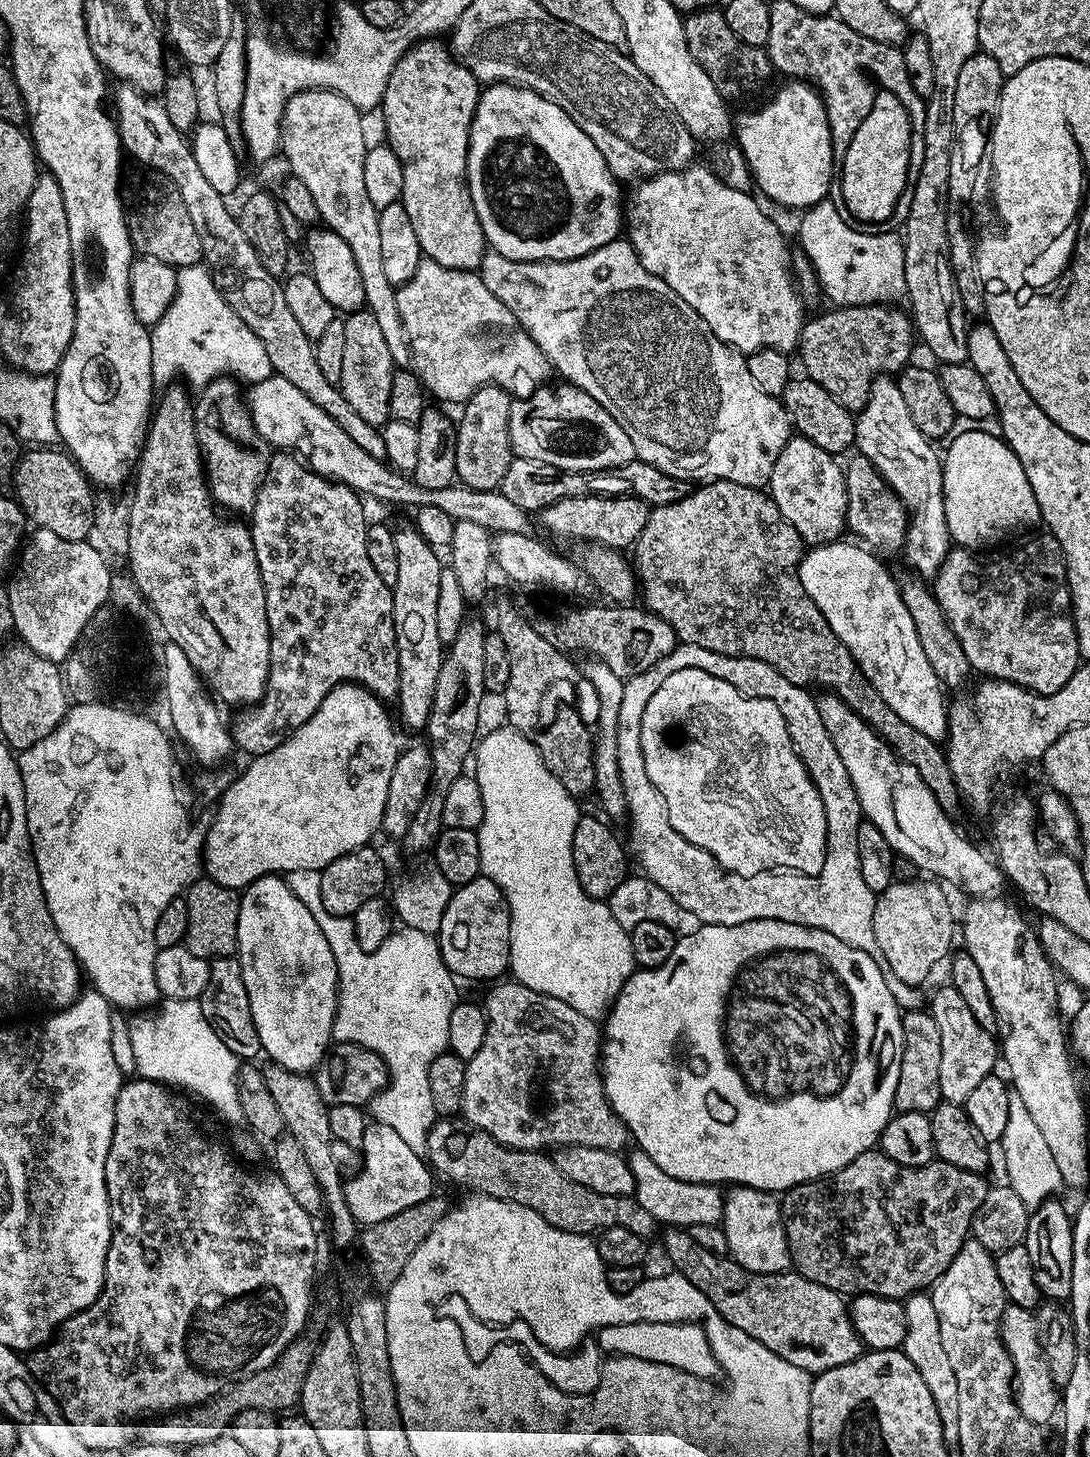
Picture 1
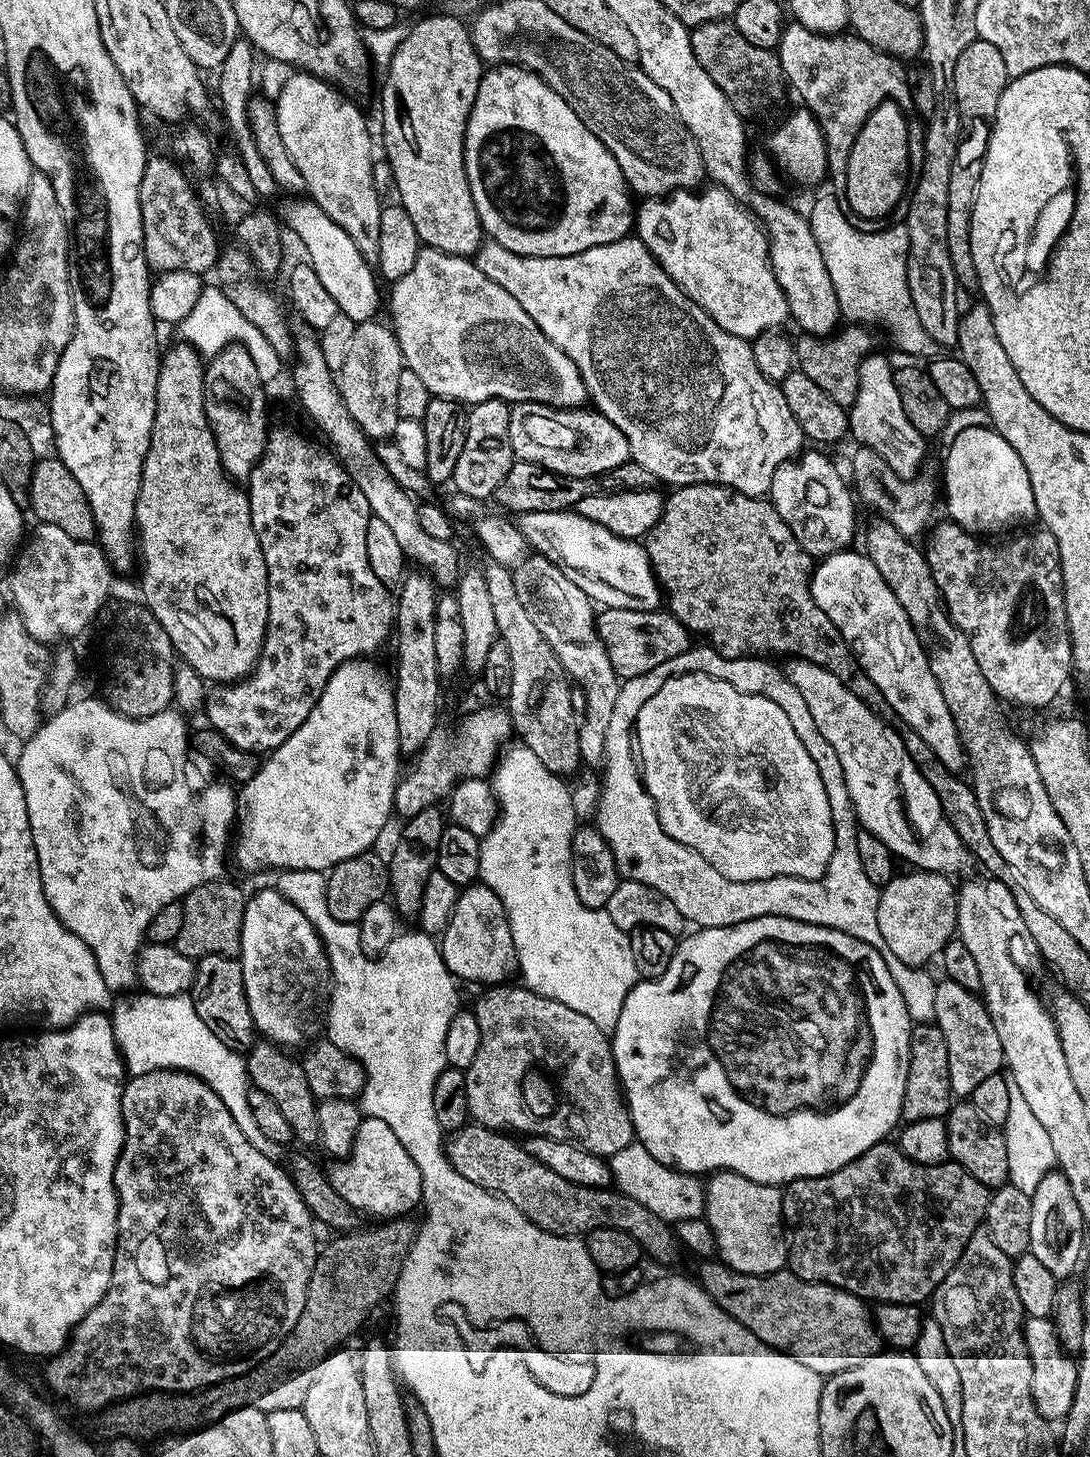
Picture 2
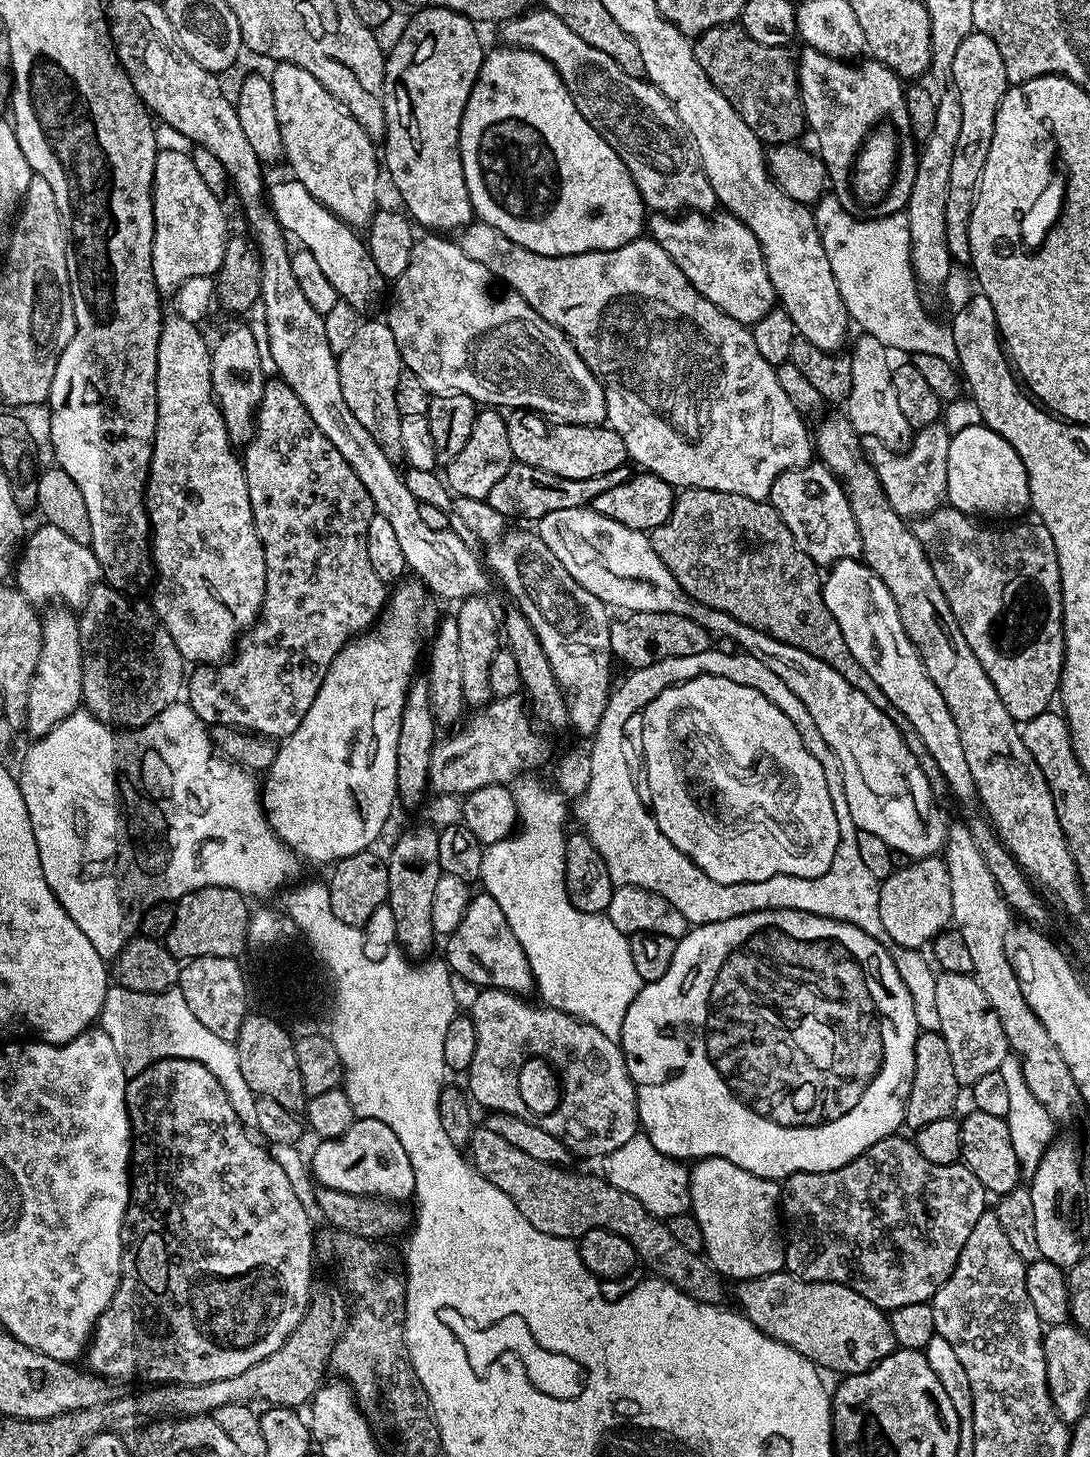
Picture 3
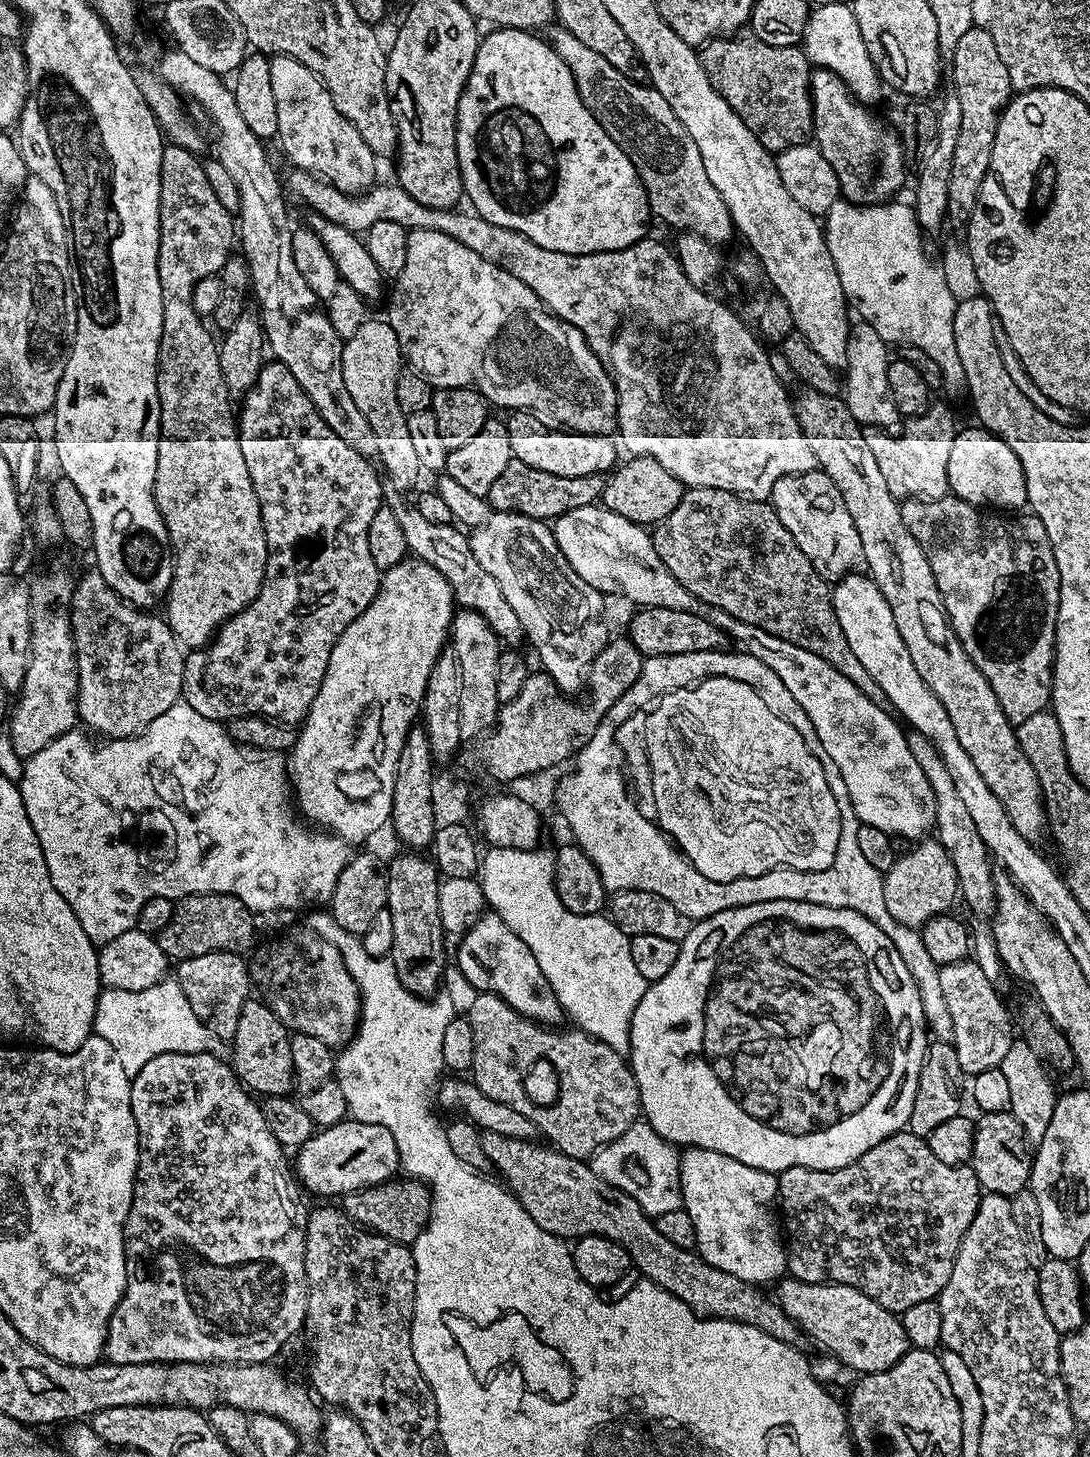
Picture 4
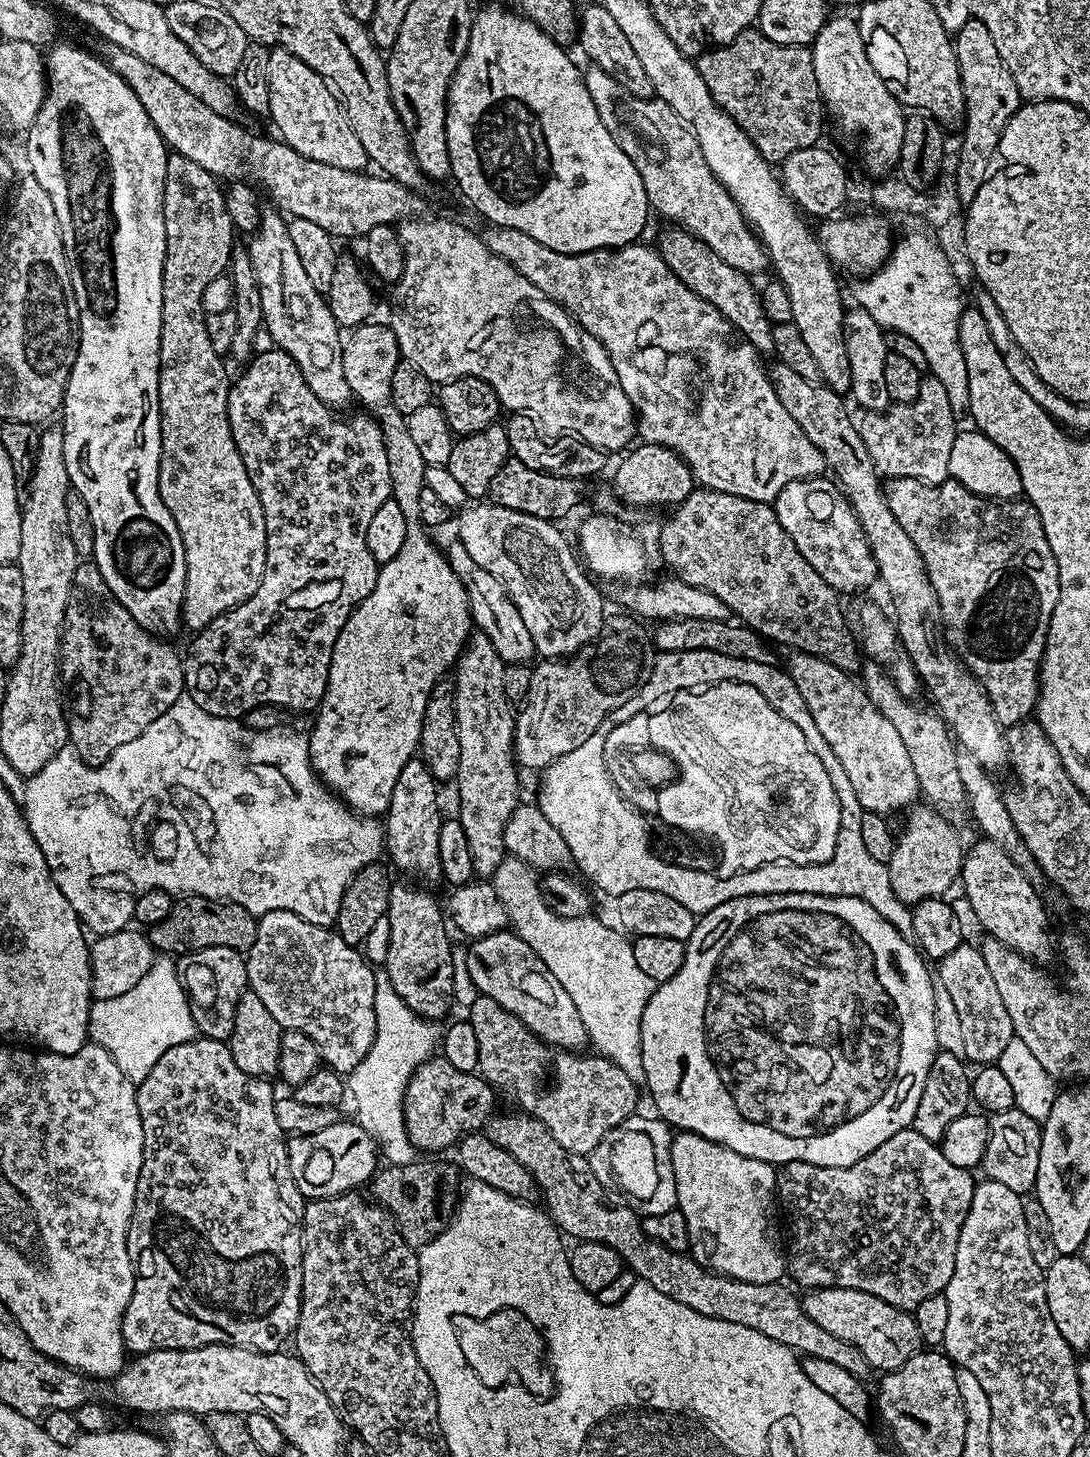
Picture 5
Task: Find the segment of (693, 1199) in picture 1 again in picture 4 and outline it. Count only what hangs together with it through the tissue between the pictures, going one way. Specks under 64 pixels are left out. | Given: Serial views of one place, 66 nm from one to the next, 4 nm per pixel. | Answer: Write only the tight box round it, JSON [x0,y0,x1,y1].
[590,1122,684,1218]

